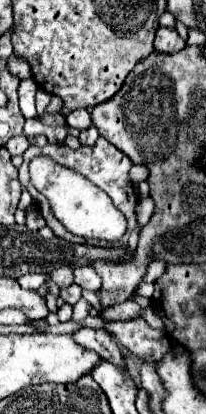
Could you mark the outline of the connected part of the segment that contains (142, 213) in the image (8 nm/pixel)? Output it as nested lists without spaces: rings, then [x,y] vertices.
[[[151,197],[141,199],[141,201],[137,203],[137,221],[139,221],[141,225],[147,225],[149,219],[151,219],[151,215],[153,215],[153,199],[151,199]]]

